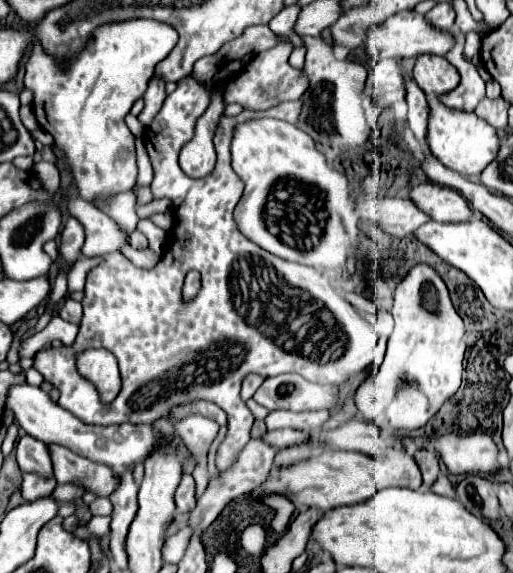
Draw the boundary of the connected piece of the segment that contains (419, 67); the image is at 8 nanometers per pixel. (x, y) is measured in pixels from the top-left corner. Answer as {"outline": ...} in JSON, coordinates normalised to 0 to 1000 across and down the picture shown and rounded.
{"outline":[[[821,94],[809,101],[805,136],[836,168],[860,168],[895,147],[891,119],[883,119],[871,101],[848,94]]]}

